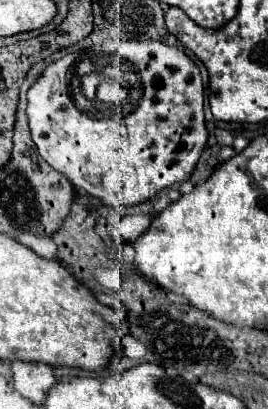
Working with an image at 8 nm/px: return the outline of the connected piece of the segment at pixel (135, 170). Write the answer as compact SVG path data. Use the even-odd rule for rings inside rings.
M106 40L82 52L70 52L48 64L26 96L28 126L40 156L74 186L110 206L134 206L174 182L188 180L208 144L200 70L182 48L168 46L160 40ZM90 72L114 76L124 88L126 100L116 104L88 100L82 94L80 78Z

